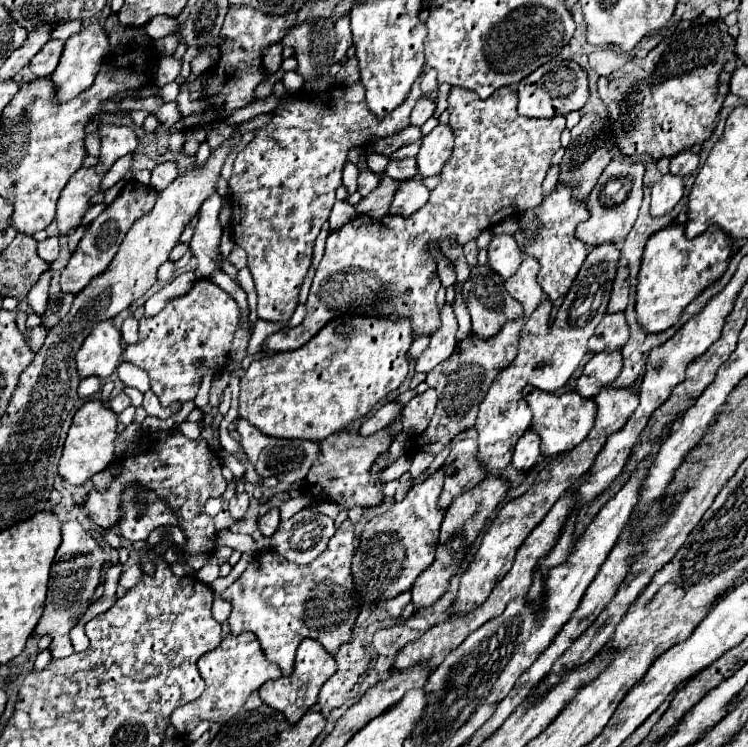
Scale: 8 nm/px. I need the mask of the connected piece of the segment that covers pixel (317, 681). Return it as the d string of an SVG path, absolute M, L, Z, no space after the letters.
M306 639L300 643L298 651L296 651L296 661L294 661L294 671L290 677L280 677L274 681L268 681L266 685L262 685L258 689L262 701L266 705L270 705L272 709L278 709L280 713L284 713L284 717L288 719L288 723L296 723L318 699L318 691L324 685L324 681L328 677L332 677L336 673L338 665L334 661L334 657L314 639Z

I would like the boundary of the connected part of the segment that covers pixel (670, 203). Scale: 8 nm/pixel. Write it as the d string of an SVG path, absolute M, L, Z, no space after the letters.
M664 175L660 183L652 187L652 203L650 203L650 213L652 217L662 217L668 211L674 209L674 205L682 199L684 183L682 177L676 175Z

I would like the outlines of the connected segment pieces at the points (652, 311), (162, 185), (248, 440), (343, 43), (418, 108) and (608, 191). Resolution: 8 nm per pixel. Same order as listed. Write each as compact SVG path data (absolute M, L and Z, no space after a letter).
M672 223L654 233L646 243L636 285L636 319L642 329L646 329L646 333L658 333L672 327L680 319L684 307L726 271L730 255L732 239L720 229L686 239L684 227Z
M164 161L164 163L158 163L158 165L152 169L152 181L150 181L150 185L152 185L156 191L162 191L162 189L166 189L176 177L178 177L178 165L176 165L176 161Z
M240 419L238 429L240 433L240 445L244 447L248 459L252 461L254 469L262 477L278 477L284 485L300 485L306 479L306 473L310 471L310 465L314 463L314 457L318 457L318 443L314 441L302 441L302 439L274 439L264 433L260 433L254 425Z
M342 17L336 21L336 51L334 51L334 61L340 61L348 47L352 45L352 33L350 33L350 19Z
M420 97L418 103L416 103L414 109L412 109L410 123L416 125L416 127L422 127L422 125L432 117L434 109L436 109L436 103L434 103L432 99L428 99L428 97Z
M612 159L610 165L602 171L602 177L594 185L586 201L590 209L590 219L580 223L576 229L576 237L586 247L604 245L606 241L618 243L630 233L638 217L638 209L642 205L642 175L644 175L644 163L640 159Z

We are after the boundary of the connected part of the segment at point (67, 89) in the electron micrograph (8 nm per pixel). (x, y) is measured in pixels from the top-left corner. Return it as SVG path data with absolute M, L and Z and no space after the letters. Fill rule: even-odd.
M90 25L90 27L82 29L80 33L72 35L64 43L64 51L62 51L62 57L60 57L56 71L50 75L50 79L54 83L54 99L56 101L70 101L72 97L76 97L78 93L88 89L94 83L94 77L100 71L108 53L110 53L110 47L108 47L108 35L106 35L104 27Z

